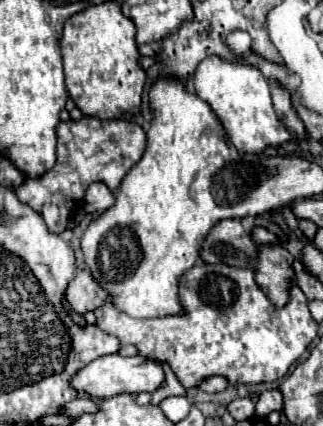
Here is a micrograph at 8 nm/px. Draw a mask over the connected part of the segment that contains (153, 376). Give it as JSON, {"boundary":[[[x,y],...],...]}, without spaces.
{"boundary":[[[109,354],[101,356],[93,362],[89,362],[85,368],[81,368],[75,378],[71,378],[71,388],[77,390],[79,394],[87,394],[91,398],[111,398],[123,392],[129,394],[139,394],[139,392],[155,392],[161,382],[163,382],[163,366],[157,360],[145,358],[145,356],[131,356],[123,358],[119,354]]]}

